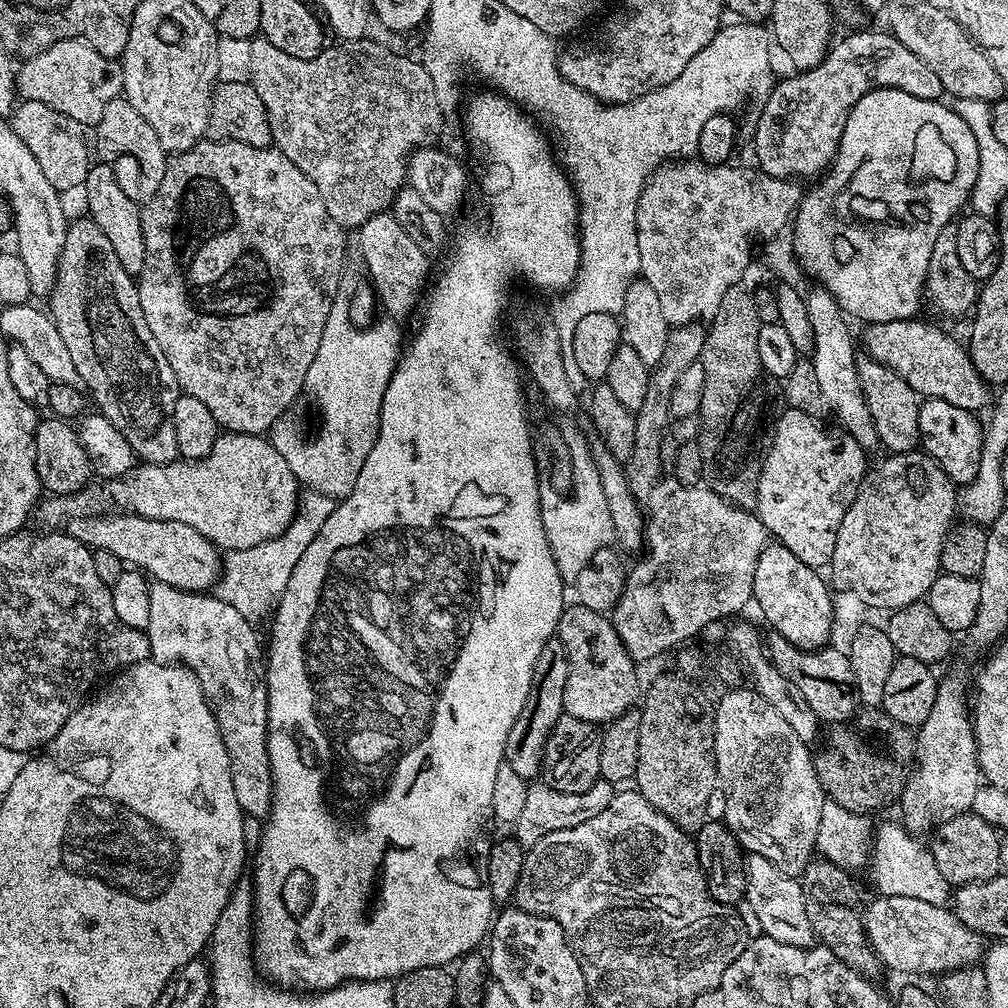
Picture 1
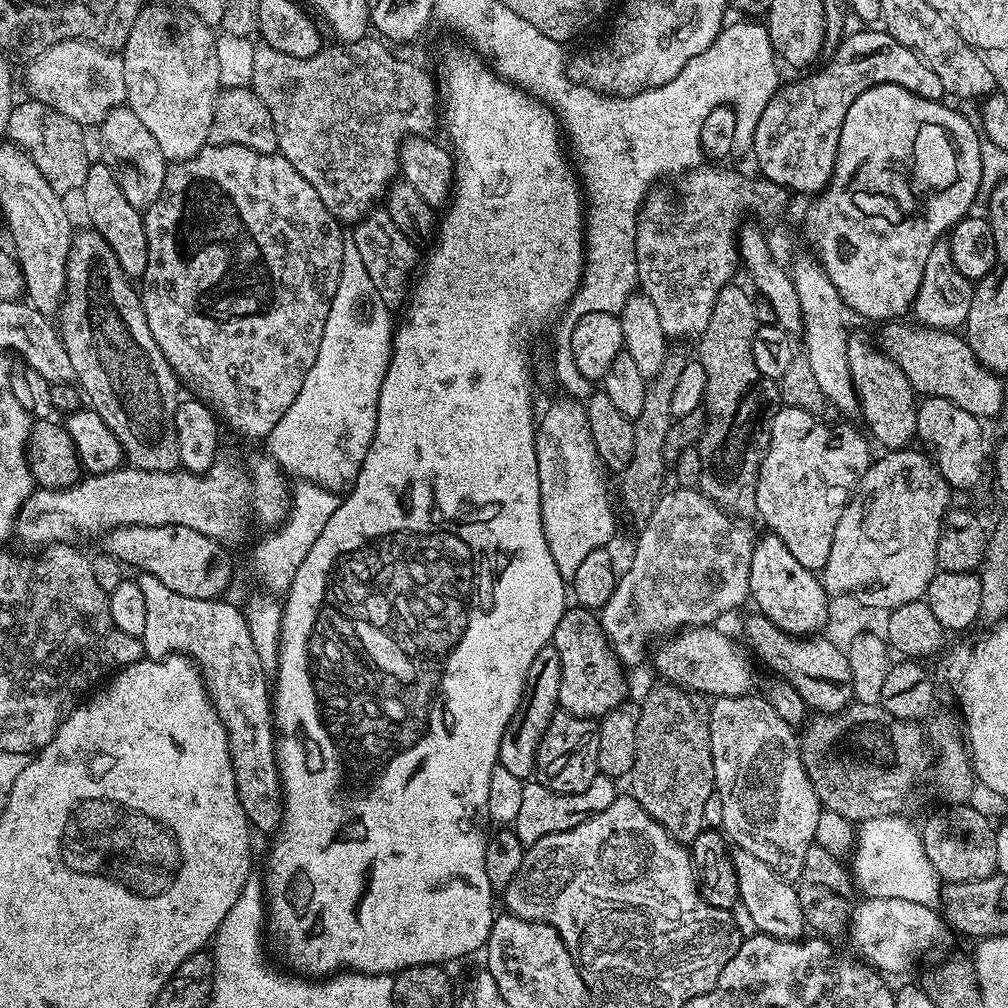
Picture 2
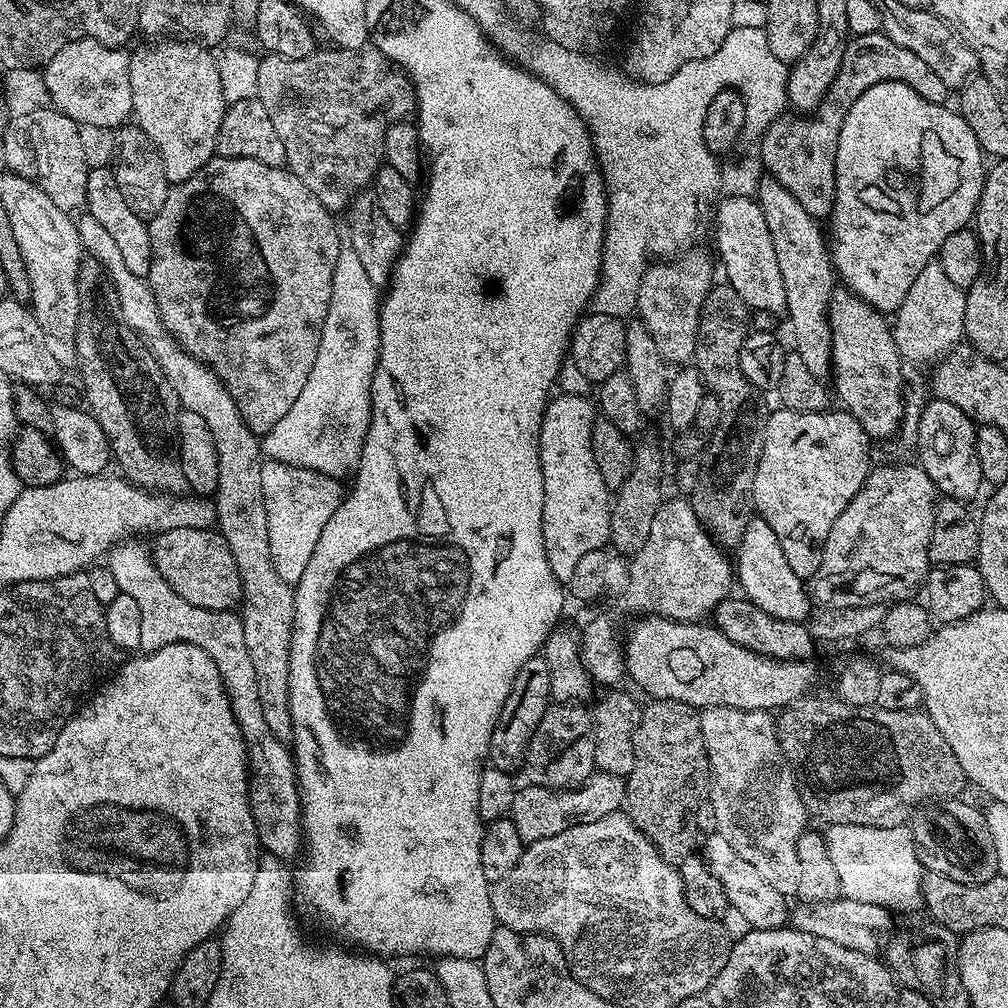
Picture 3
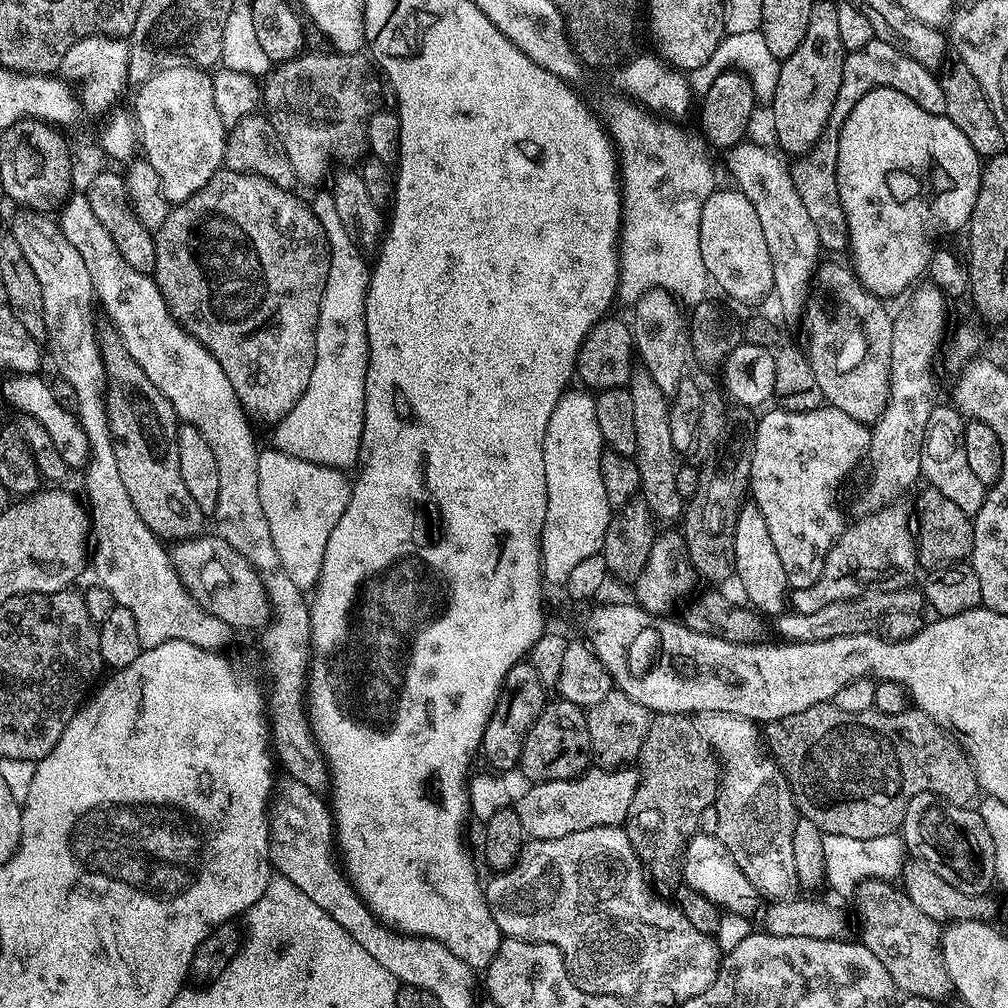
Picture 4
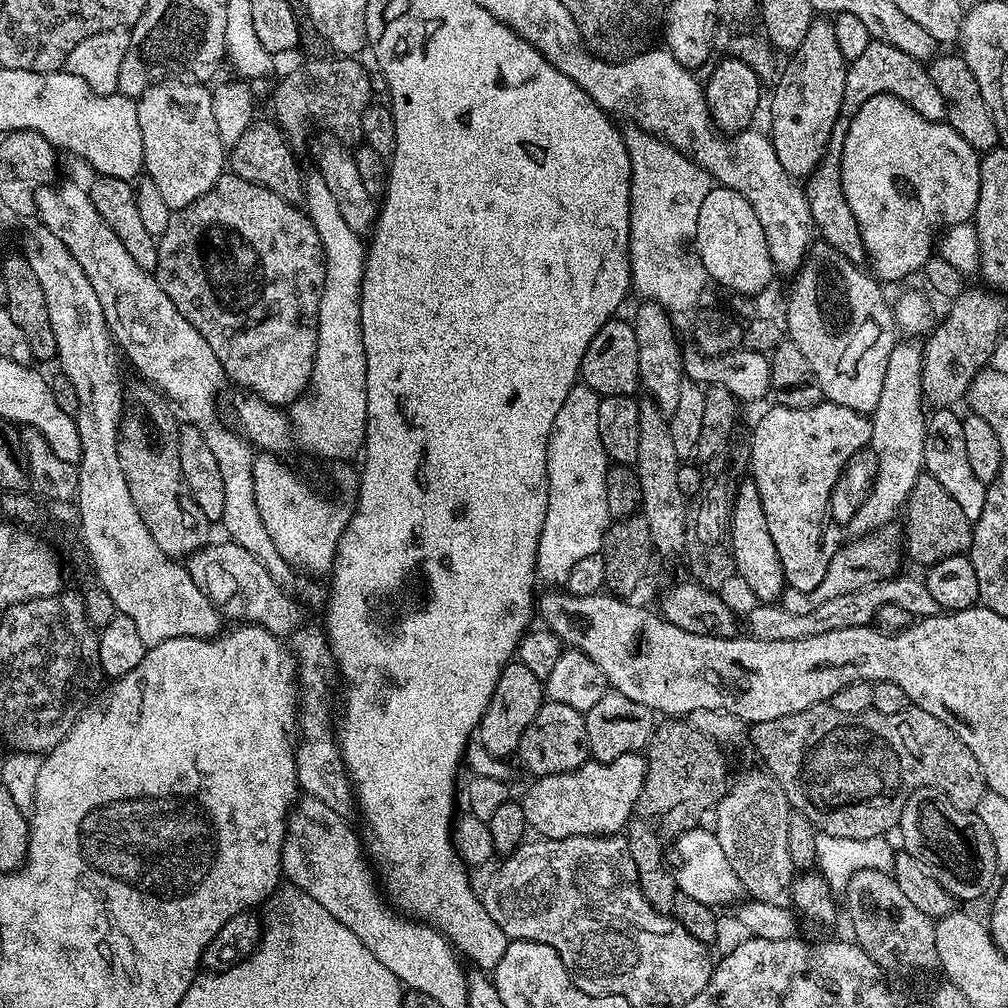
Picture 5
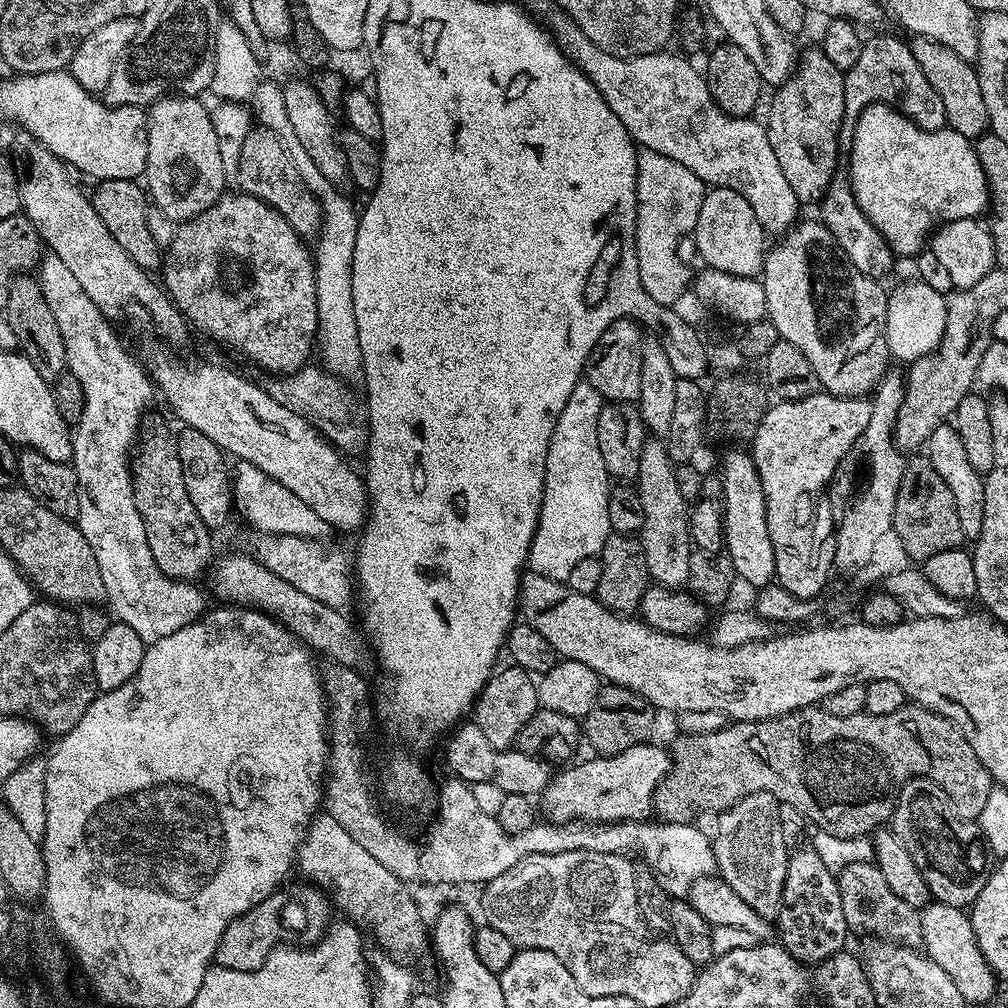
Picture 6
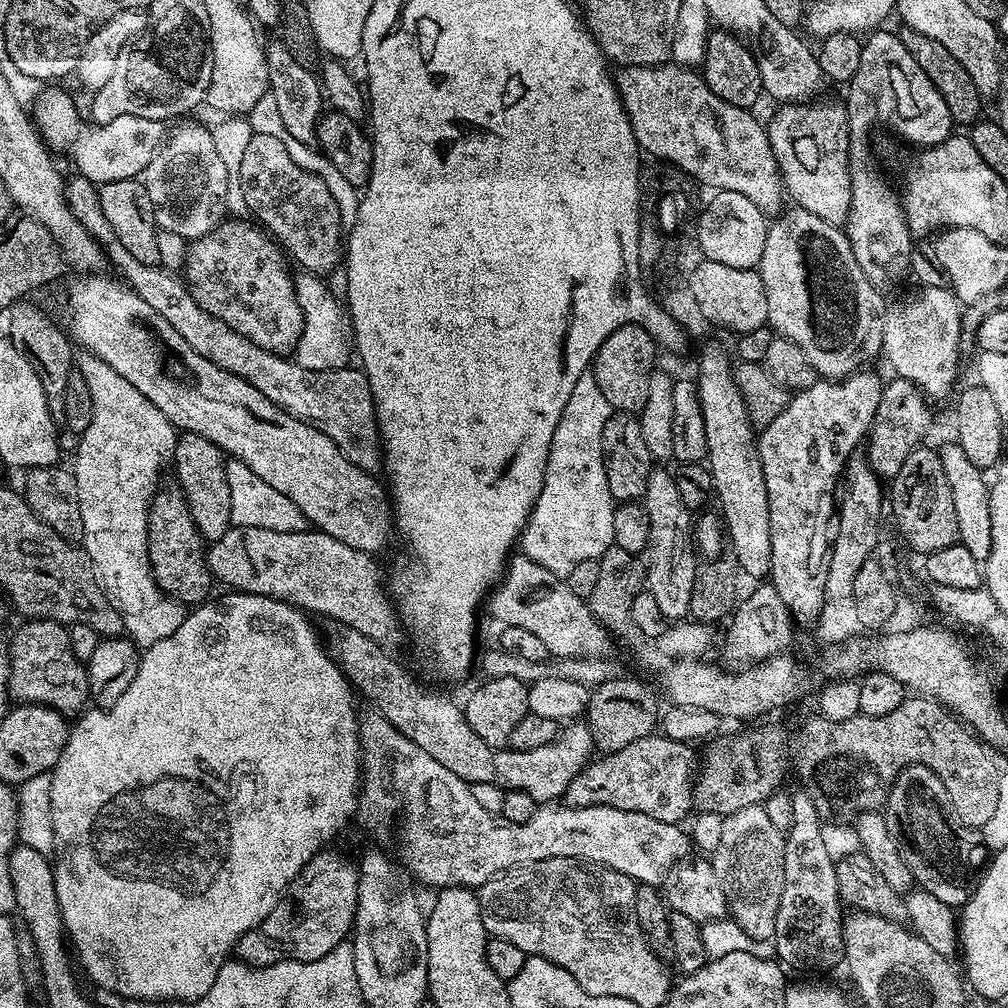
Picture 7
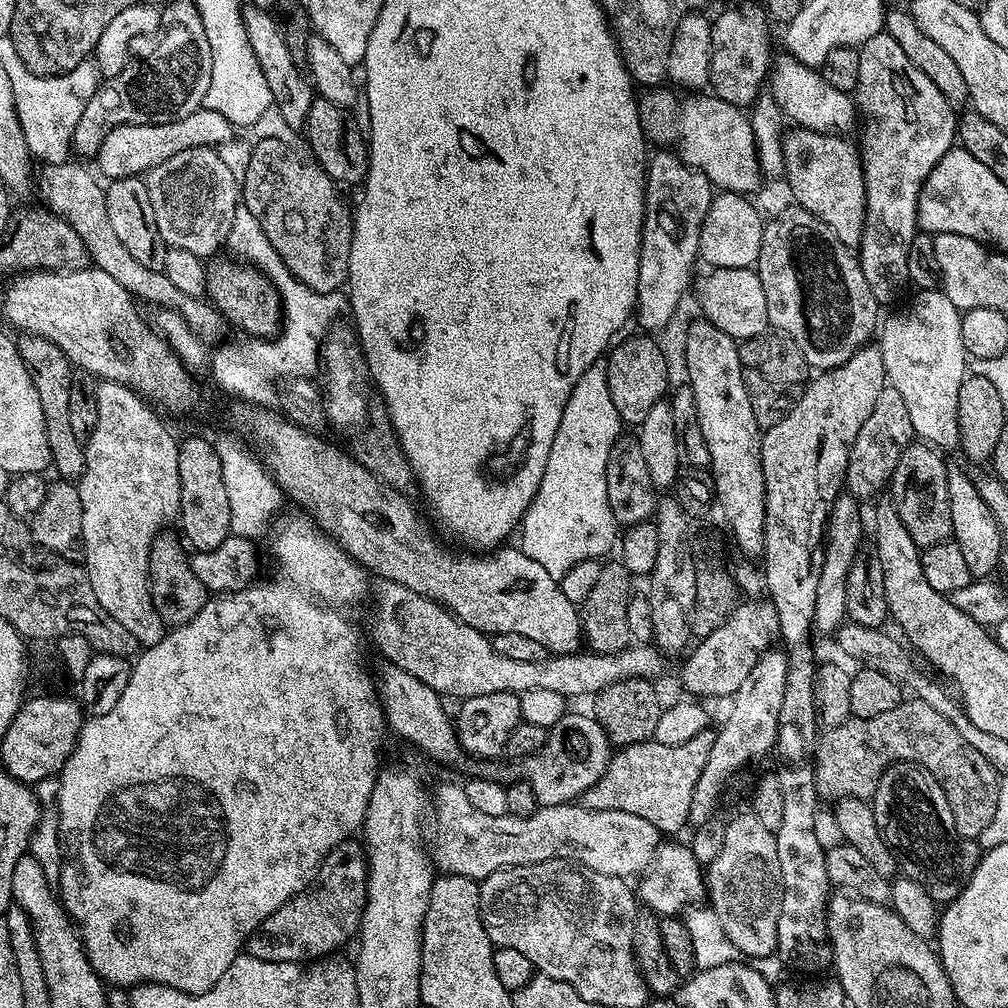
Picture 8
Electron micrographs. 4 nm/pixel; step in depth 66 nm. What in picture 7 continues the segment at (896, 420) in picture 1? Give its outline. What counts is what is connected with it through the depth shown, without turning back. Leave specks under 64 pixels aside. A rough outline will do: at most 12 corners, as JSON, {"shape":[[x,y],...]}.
{"shape":[[768,225],[767,323],[817,377],[881,355],[885,293],[843,227]]}

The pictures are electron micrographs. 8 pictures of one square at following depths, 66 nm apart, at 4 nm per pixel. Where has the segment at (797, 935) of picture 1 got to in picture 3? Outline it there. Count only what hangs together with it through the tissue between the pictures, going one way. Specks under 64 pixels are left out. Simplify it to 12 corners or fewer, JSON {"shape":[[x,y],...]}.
{"shape":[[712,834],[702,855],[752,929],[785,927],[790,904]]}

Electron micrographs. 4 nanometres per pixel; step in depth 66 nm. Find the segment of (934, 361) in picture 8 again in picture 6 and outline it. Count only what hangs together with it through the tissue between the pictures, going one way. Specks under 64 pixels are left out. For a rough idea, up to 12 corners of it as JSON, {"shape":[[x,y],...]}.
{"shape":[[913,280],[889,293],[889,355],[912,364],[936,351],[943,293]]}

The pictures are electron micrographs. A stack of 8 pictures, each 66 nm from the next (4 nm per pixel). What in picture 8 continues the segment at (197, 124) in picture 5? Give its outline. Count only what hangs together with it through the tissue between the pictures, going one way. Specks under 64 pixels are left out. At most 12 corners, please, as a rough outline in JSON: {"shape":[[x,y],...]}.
{"shape":[[215,147],[147,173],[158,234],[212,258],[242,192]]}

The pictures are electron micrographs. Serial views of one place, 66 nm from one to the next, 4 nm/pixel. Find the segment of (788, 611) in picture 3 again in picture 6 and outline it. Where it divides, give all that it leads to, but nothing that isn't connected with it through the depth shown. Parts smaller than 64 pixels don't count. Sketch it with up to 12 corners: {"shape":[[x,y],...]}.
{"shape":[[751,455],[720,468],[724,547],[753,590],[776,578],[766,494]]}

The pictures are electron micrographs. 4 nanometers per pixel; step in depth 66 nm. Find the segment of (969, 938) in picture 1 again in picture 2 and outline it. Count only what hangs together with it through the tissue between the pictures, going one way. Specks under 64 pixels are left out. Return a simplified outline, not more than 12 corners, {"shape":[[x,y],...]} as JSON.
{"shape":[[865,897],[846,934],[864,962],[906,971],[944,928],[924,904]]}

